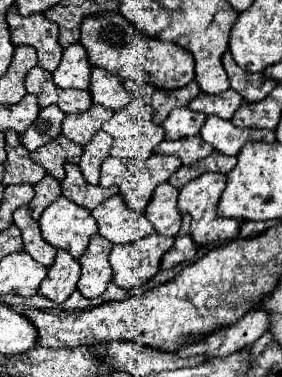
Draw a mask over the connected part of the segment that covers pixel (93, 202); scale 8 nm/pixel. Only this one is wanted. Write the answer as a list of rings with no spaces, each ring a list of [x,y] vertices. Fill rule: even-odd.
[[[67,163],[65,167],[65,179],[61,181],[61,191],[67,199],[75,201],[77,205],[81,207],[87,207],[87,209],[95,209],[99,203],[107,201],[111,195],[117,193],[117,187],[111,187],[111,189],[105,189],[101,185],[89,185],[85,181],[85,177],[81,175],[79,167],[77,165],[71,165]]]

